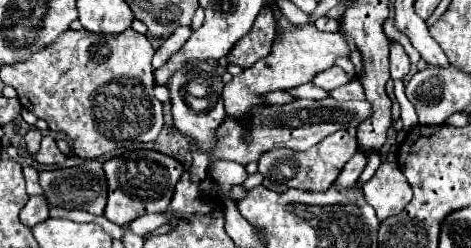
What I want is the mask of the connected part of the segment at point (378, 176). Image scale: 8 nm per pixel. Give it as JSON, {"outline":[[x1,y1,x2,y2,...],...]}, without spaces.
{"outline":[[382,162,376,174,362,186,366,202,376,210,378,220,400,214,412,200,412,188,398,164]]}

